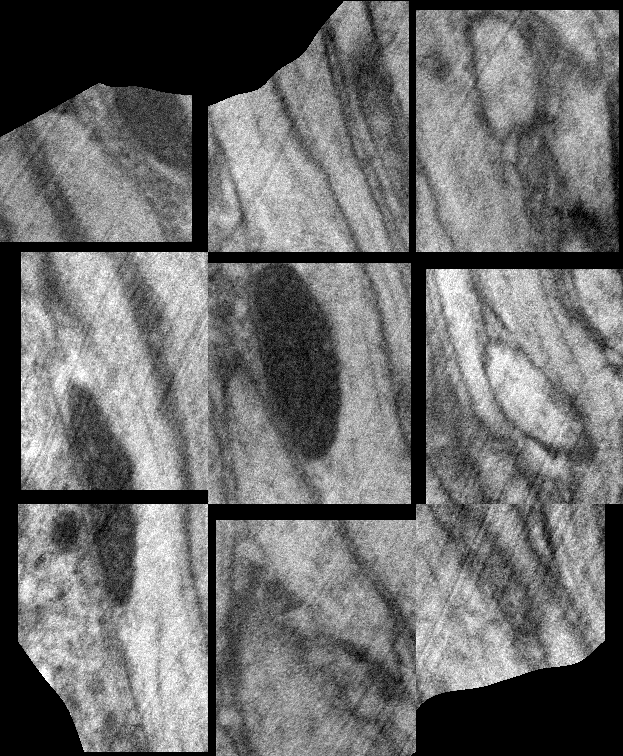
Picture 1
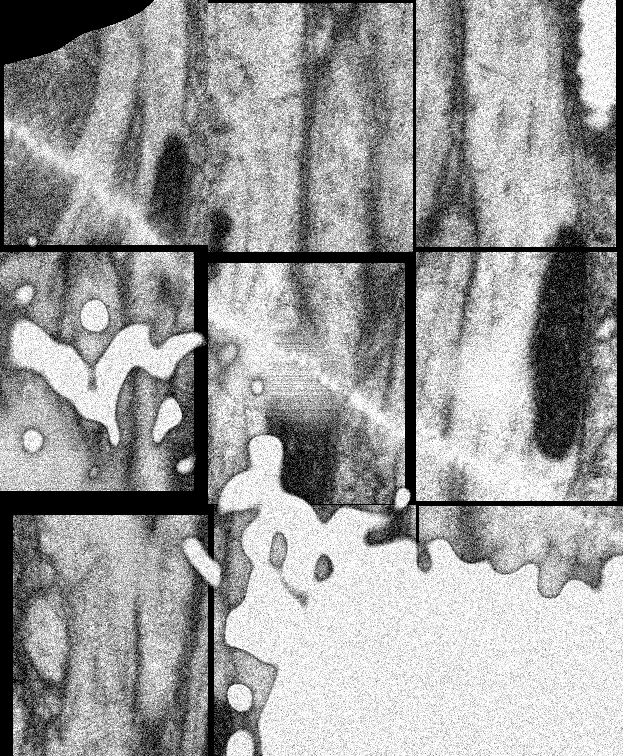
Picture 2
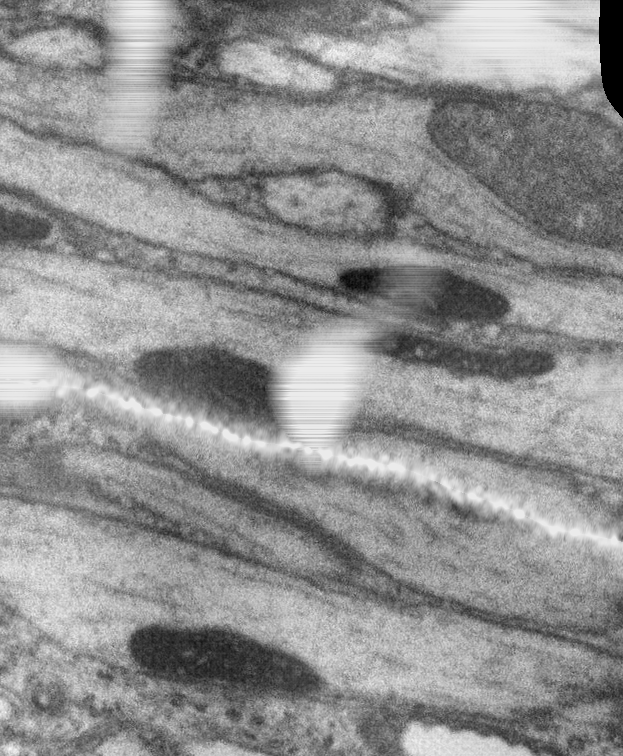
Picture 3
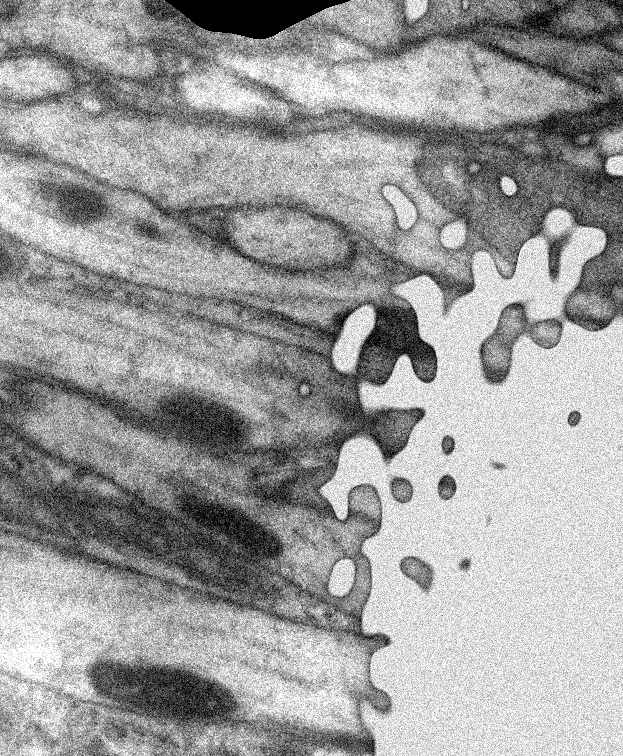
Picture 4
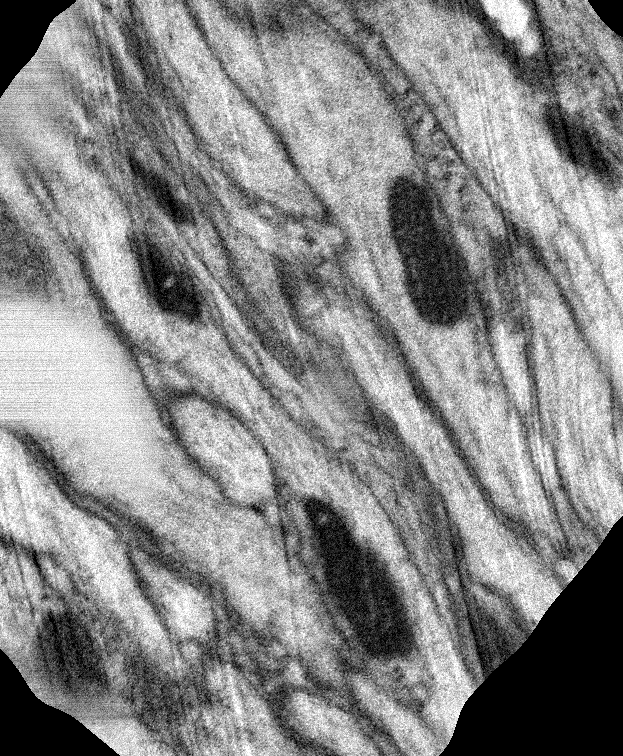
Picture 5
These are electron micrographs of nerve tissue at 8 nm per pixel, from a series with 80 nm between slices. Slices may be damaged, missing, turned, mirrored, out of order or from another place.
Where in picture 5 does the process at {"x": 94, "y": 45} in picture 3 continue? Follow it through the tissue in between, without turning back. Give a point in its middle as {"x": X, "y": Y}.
{"x": 334, "y": 728}

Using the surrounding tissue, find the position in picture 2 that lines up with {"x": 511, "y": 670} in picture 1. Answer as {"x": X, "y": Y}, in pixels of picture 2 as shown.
{"x": 211, "y": 13}

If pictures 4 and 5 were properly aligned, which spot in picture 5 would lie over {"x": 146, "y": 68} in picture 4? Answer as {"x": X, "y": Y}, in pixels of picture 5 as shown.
{"x": 203, "y": 652}

